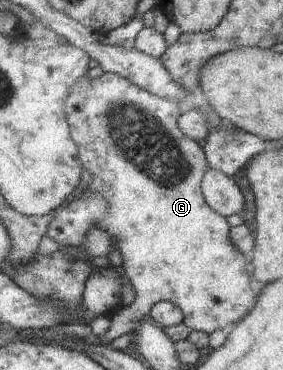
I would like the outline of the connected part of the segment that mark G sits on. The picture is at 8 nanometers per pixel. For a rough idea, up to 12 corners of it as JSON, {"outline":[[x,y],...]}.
{"outline":[[114,73],[66,116],[135,301],[192,331],[256,306],[185,108]]}

